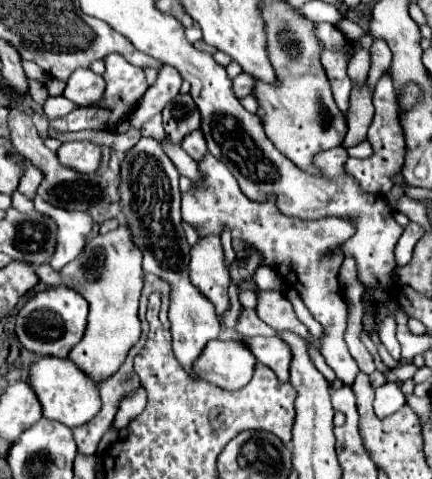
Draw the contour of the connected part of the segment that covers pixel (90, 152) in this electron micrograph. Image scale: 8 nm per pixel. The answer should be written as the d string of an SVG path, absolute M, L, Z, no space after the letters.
M70 141L62 143L62 147L58 149L58 159L70 169L76 169L80 173L92 173L100 167L102 151L90 141Z

